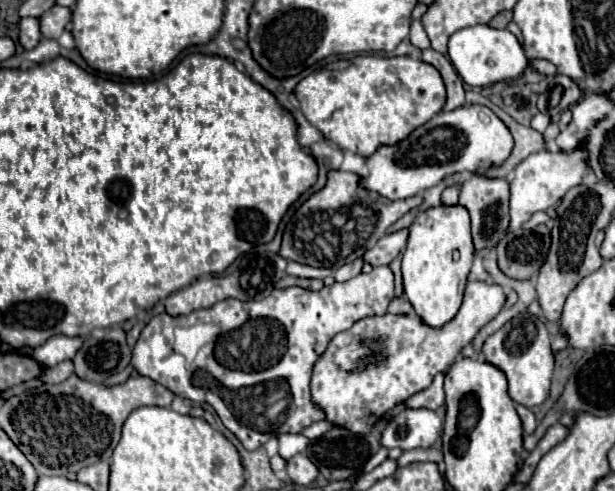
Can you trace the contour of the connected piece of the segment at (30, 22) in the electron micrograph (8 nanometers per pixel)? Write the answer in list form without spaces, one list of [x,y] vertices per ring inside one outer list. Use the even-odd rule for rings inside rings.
[[[22,18],[20,20],[20,44],[26,50],[32,50],[42,38],[40,18]]]

